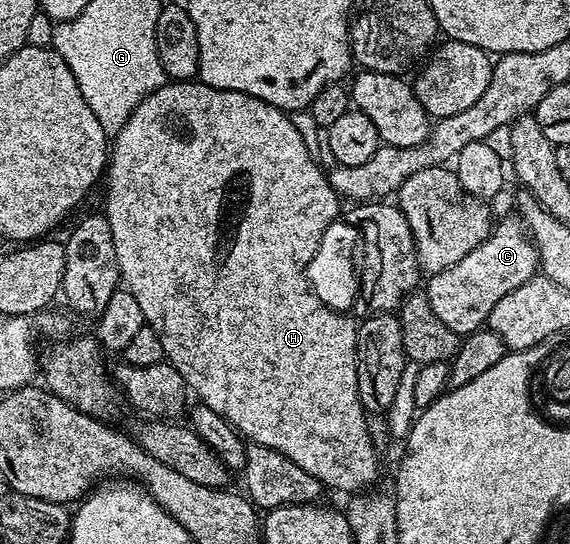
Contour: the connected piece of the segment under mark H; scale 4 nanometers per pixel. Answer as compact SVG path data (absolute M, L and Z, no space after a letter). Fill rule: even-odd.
M197 79L179 80L177 82L163 84L161 88L158 88L152 94L148 94L139 102L136 110L132 110L128 122L124 122L124 126L112 137L112 143L108 148L108 163L104 173L104 185L106 184L106 208L104 208L104 215L108 218L108 226L112 226L112 246L116 246L116 262L118 263L121 287L125 291L130 292L132 298L136 298L136 303L139 304L140 310L144 310L146 327L156 330L160 334L160 343L164 346L166 360L180 374L180 378L185 382L187 389L193 395L195 392L198 395L197 399L201 403L212 406L212 410L216 410L216 414L224 417L247 441L263 444L280 454L284 454L288 458L292 458L292 462L296 462L296 466L300 466L300 470L308 470L308 474L312 474L312 478L319 480L327 489L335 488L338 492L346 492L345 494L357 494L369 489L373 485L370 483L378 476L379 456L370 437L368 413L362 407L360 394L358 393L358 324L355 321L350 321L348 318L350 316L345 311L338 311L325 305L310 288L306 276L306 268L309 266L310 259L316 254L316 248L320 245L325 228L330 223L339 219L340 212L338 212L338 204L340 205L340 197L335 192L334 187L330 185L329 175L327 175L324 168L312 155L312 148L308 143L307 137L305 140L302 137L301 130L290 120L293 119L287 113L283 112L282 109L272 106L260 98L249 96L236 90L216 90L212 86L199 82Z

